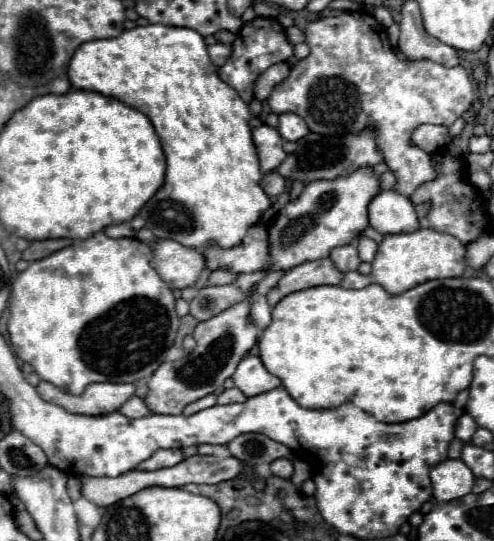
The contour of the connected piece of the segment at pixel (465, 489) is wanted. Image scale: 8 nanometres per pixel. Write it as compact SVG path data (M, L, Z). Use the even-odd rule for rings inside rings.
M445 459L431 469L431 483L437 501L453 501L471 493L475 475L461 459Z

